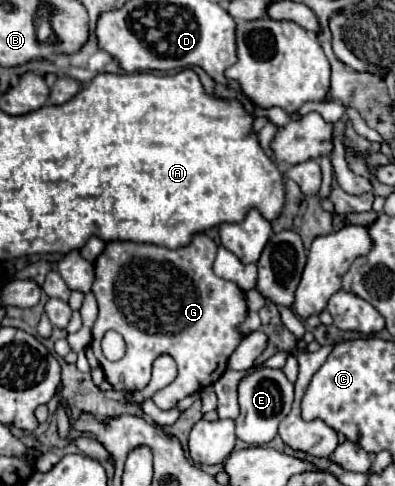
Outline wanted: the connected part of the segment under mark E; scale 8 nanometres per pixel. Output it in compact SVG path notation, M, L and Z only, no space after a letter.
M261 369L245 377L239 385L241 413L235 419L237 437L247 445L265 445L277 435L279 423L289 415L293 403L293 383L287 381L281 369Z

